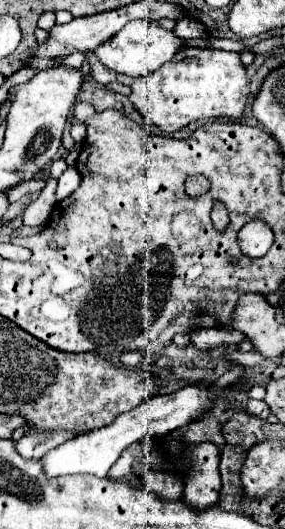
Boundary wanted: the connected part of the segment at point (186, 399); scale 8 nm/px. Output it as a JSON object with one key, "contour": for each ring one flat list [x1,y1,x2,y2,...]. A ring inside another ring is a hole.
{"contour":[[238,379,236,385,224,387,224,389,216,389,212,385,198,385,198,383,190,383,174,393,168,395,158,395,144,401,140,407,132,409,130,413,124,413,122,417,118,417,112,425,104,427,104,429,96,429,92,433,86,435,78,435,54,449,50,449,40,461,44,467,44,475,46,477,60,477,60,475,70,475,70,473,90,473,96,477,108,477,110,467,118,461,118,457,136,441,144,439,144,437,162,437,174,429,180,429,188,423,192,423,196,417,206,415,208,411,214,409,214,405,224,399,228,393,240,393,246,387,246,379]]}

